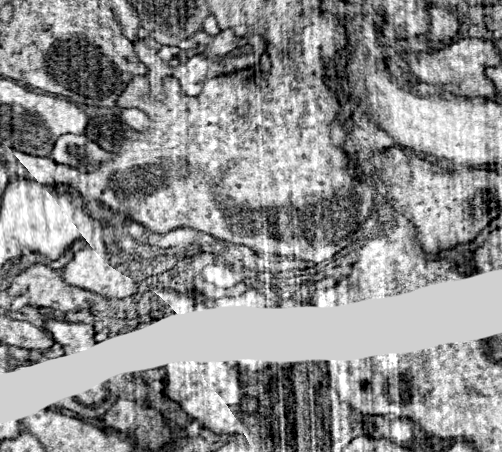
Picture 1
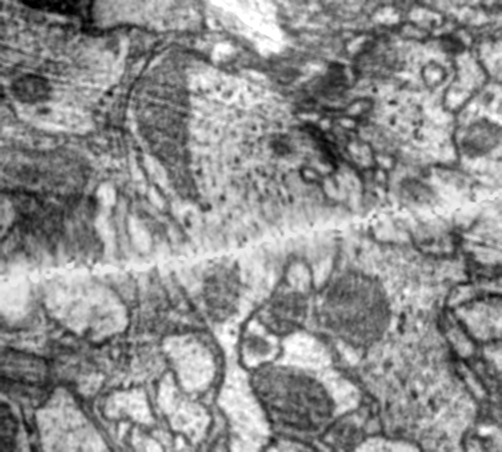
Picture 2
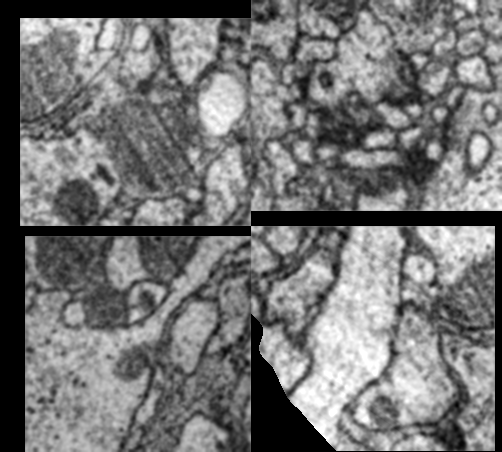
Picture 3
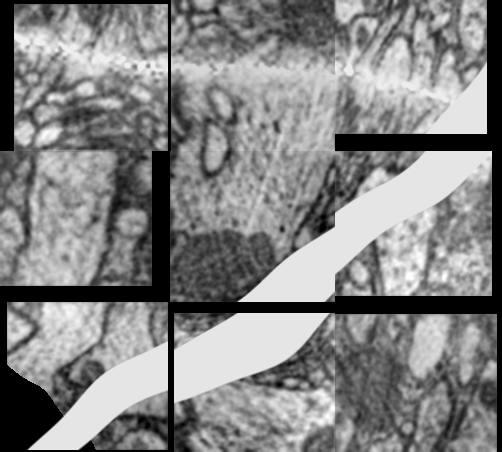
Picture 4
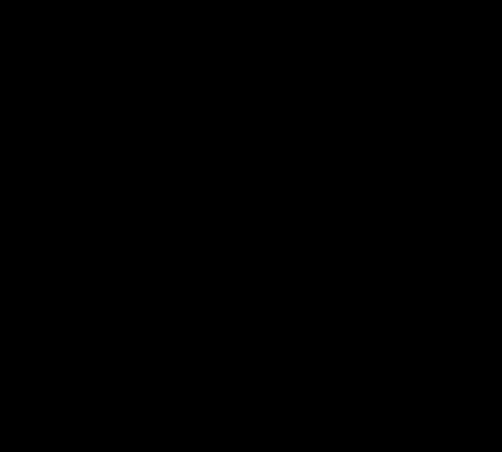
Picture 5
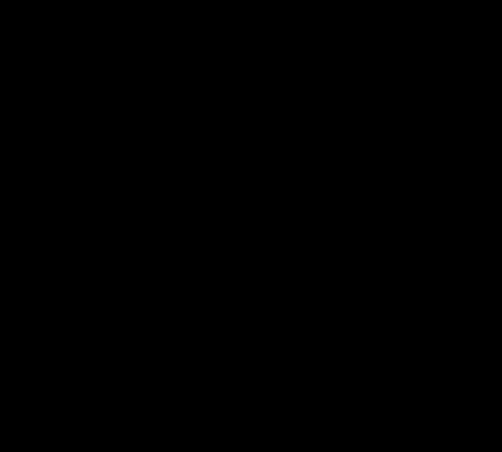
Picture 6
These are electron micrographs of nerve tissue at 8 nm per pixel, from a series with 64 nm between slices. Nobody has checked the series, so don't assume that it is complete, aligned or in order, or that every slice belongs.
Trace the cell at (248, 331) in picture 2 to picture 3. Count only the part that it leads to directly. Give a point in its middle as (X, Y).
(144, 298)

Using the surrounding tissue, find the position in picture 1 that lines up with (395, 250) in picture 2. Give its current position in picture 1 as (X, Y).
(114, 20)

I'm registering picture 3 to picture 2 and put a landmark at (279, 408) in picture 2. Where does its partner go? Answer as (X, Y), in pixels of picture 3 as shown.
(177, 244)

